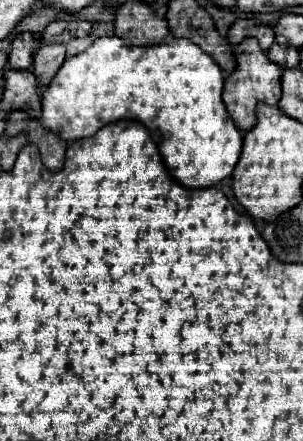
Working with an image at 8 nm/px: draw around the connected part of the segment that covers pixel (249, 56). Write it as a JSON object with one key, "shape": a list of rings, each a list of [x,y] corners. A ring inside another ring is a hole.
{"shape":[[[246,38],[244,42],[240,42],[238,46],[234,46],[234,56],[236,56],[236,70],[226,78],[224,82],[224,106],[232,118],[232,122],[236,124],[238,130],[252,130],[256,124],[256,104],[264,102],[268,106],[276,106],[280,100],[280,76],[282,76],[282,68],[274,66],[274,62],[270,62],[266,58],[266,54],[262,52],[262,48],[258,46],[256,40]]]}

